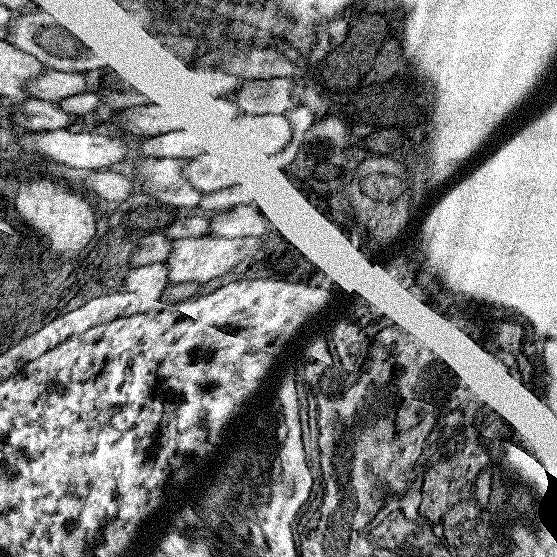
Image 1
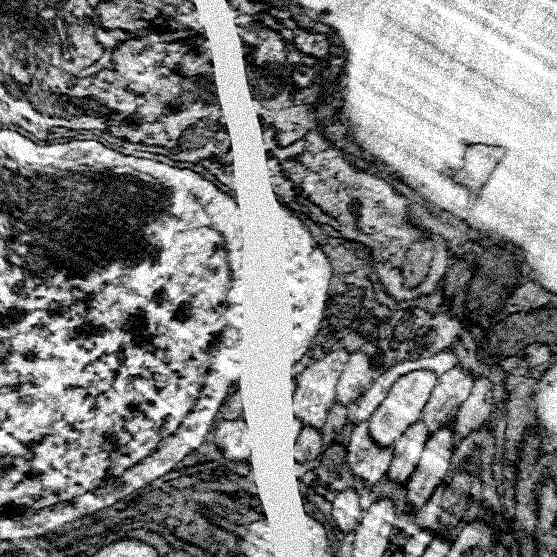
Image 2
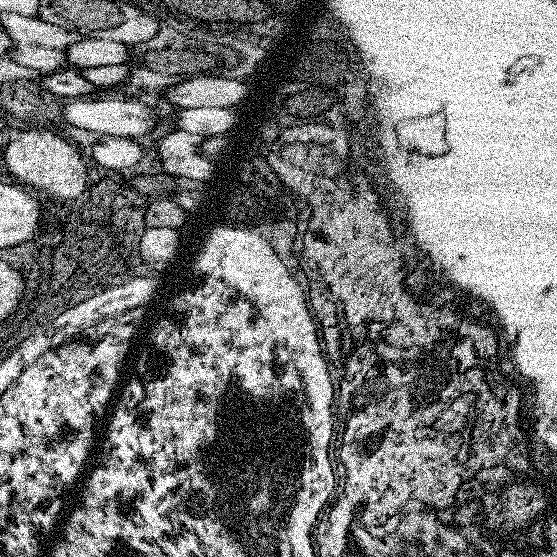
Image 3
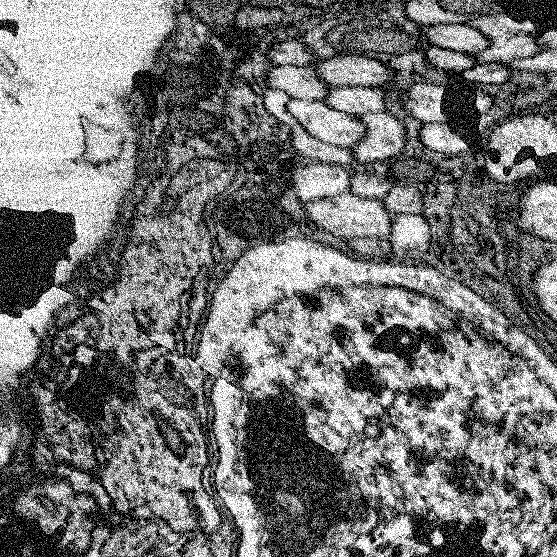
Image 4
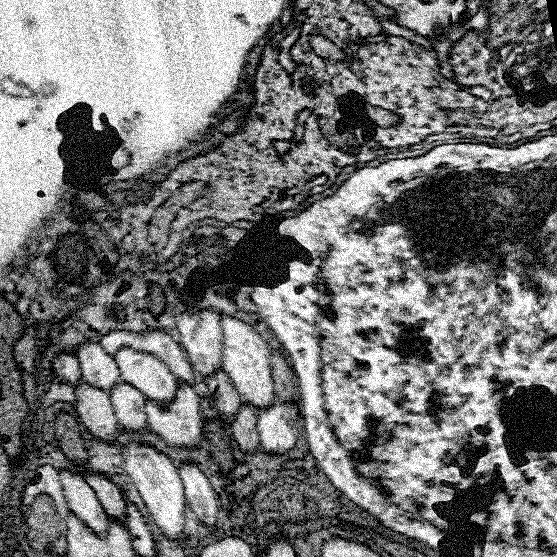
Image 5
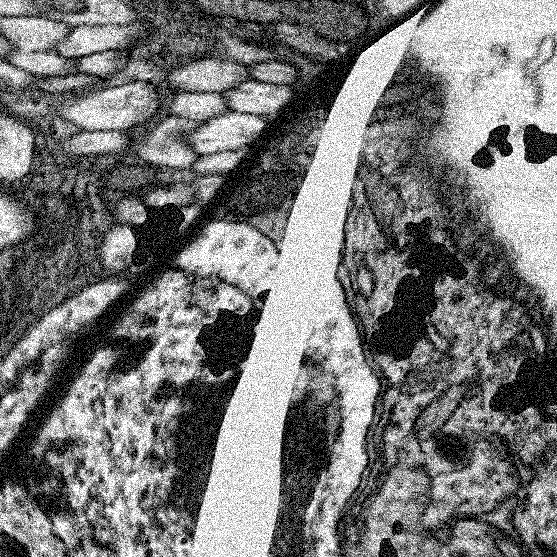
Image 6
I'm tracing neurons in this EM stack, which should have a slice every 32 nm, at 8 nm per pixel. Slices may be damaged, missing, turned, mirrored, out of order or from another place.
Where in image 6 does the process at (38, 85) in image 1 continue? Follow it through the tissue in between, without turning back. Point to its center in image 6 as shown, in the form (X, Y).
(85, 40)

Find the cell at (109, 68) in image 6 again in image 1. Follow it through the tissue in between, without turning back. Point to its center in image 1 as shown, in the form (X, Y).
(81, 102)

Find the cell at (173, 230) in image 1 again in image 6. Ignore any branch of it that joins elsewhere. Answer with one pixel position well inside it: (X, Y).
(174, 196)

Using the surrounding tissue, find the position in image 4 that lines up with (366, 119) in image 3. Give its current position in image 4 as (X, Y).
(153, 134)

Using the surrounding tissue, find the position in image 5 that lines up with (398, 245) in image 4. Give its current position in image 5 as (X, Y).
(284, 416)

